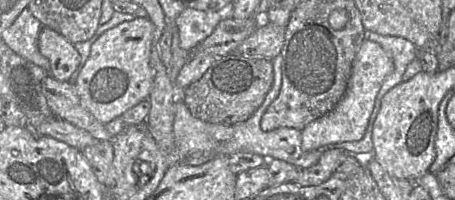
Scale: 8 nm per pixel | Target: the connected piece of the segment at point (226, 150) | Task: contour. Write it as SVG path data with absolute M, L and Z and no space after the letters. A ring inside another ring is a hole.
M277 56L272 59L274 68L274 82L273 85L265 97L264 102L258 108L258 110L246 121L240 122L233 126L234 134L232 138L225 142L219 142L216 147L216 155L218 156L230 156L235 153L257 153L271 158L273 160L282 160L289 164L295 165L301 169L309 168L318 163L322 153L325 149L317 149L314 151L306 152L302 149L302 133L301 130L291 127L276 128L271 131L263 131L260 127L260 121L262 116L266 112L268 106L276 99L281 88L281 65L282 57Z

